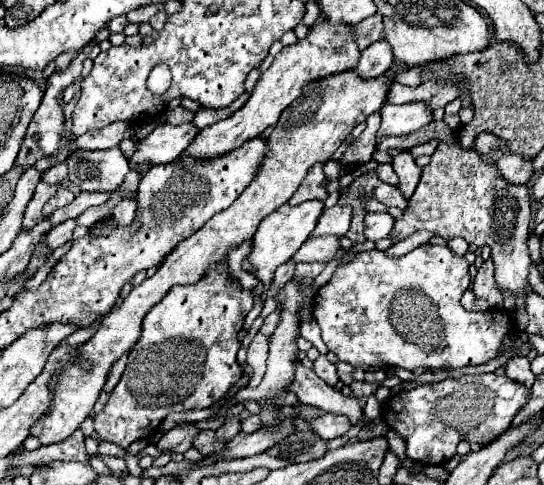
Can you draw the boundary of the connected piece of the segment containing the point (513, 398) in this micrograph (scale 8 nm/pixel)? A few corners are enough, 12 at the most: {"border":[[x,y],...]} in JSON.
{"border":[[506,375],[390,395],[382,421],[408,459],[440,465],[486,445],[528,401]]}

